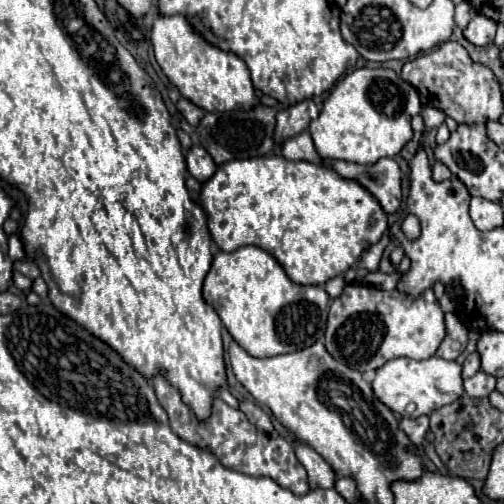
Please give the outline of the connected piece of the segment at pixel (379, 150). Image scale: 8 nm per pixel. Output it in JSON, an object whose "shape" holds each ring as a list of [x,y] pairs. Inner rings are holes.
{"shape":[[[356,68],[348,72],[330,92],[326,98],[322,112],[316,120],[310,122],[310,134],[316,146],[316,152],[320,158],[334,158],[334,160],[346,160],[356,164],[374,164],[384,156],[396,156],[404,144],[412,138],[410,118],[420,114],[422,104],[418,98],[418,92],[412,84],[404,82],[394,70],[386,68]]]}

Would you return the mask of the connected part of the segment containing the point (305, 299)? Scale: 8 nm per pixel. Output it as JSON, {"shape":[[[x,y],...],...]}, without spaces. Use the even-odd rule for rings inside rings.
{"shape":[[[242,246],[234,252],[218,252],[214,256],[214,262],[210,266],[210,272],[204,280],[204,300],[218,312],[220,320],[224,322],[226,330],[232,334],[232,338],[250,354],[256,358],[268,358],[278,356],[286,352],[296,352],[302,348],[312,346],[320,338],[324,338],[326,330],[326,316],[328,316],[328,300],[330,296],[322,286],[302,286],[292,282],[284,268],[262,248],[258,246]],[[220,280],[224,284],[224,300],[220,306]]]}

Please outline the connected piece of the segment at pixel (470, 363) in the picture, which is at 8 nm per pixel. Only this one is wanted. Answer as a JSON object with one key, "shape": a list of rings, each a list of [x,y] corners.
{"shape":[[[474,352],[474,354],[470,354],[470,356],[464,360],[464,364],[462,364],[462,378],[470,378],[470,376],[474,376],[478,370],[480,370],[480,358],[478,358],[478,354]]]}

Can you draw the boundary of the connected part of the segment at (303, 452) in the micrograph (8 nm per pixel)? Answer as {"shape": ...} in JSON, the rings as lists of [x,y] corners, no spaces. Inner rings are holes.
{"shape":[[[296,442],[296,456],[302,462],[302,466],[306,468],[308,474],[308,484],[312,488],[332,488],[334,486],[334,470],[330,468],[330,464],[312,448],[298,444]]]}

